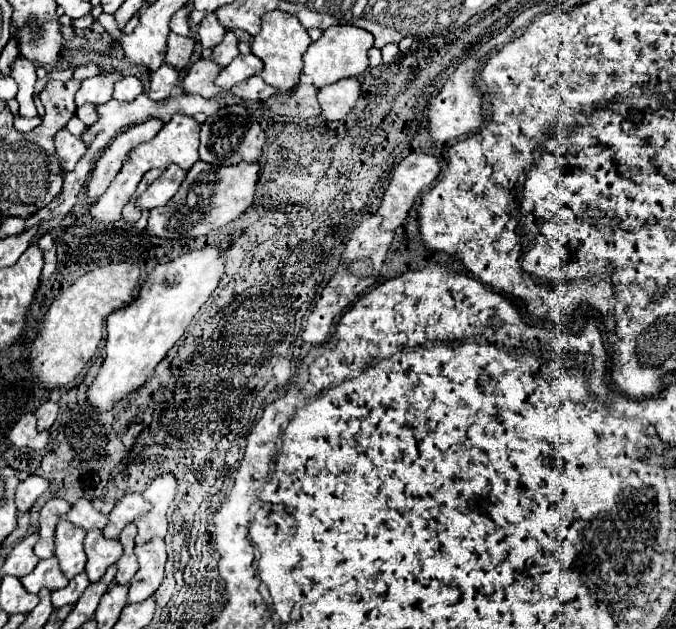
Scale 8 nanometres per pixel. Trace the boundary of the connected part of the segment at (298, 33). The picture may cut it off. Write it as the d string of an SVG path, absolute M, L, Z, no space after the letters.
M269 12L263 16L263 24L261 24L261 32L257 36L253 36L251 40L251 50L255 56L259 56L265 64L261 78L265 80L265 84L277 88L279 92L289 92L293 90L293 86L299 82L301 76L301 68L303 68L303 54L309 48L311 38L307 34L307 30L301 26L301 22L293 16L293 14L285 14L285 12Z

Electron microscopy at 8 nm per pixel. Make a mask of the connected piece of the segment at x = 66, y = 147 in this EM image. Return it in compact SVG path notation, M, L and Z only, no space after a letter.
M65 128L59 130L59 132L53 136L53 142L55 142L55 156L57 156L57 160L59 160L61 170L63 170L63 172L71 172L71 170L75 168L77 160L85 154L85 148L87 148L87 146L85 146L77 136L69 134Z

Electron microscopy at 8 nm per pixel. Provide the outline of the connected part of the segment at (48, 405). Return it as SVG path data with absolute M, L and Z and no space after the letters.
M53 400L43 402L43 404L37 408L37 428L39 428L39 430L51 428L51 424L53 424L55 418L57 418L57 410L59 410L57 402L53 402Z

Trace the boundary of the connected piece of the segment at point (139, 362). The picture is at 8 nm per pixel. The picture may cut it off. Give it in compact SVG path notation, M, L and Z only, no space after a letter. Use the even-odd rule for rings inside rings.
M193 250L167 264L157 266L141 286L139 298L107 318L105 358L97 378L87 388L87 404L99 412L109 412L125 396L139 390L153 374L155 366L183 336L191 318L207 302L219 284L225 256L219 250Z

